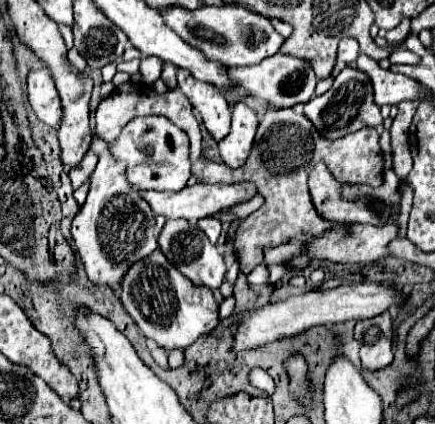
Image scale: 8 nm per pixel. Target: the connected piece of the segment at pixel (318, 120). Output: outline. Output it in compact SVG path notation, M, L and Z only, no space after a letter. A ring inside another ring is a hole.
M345 67L335 77L333 87L325 95L313 97L305 105L303 113L313 121L313 125L319 129L319 133L327 139L337 139L337 137L343 137L357 129L363 129L363 127L377 127L383 121L383 117L379 113L379 105L375 105L375 101L373 101L371 79L355 67Z

